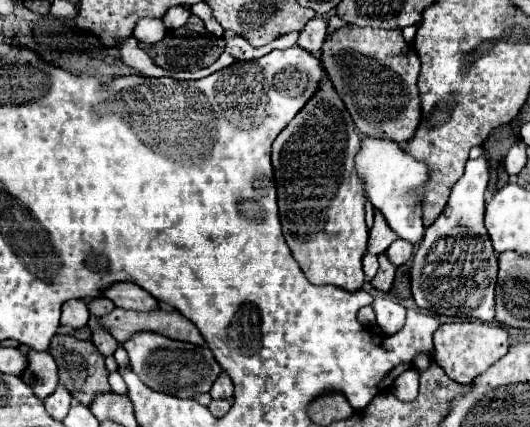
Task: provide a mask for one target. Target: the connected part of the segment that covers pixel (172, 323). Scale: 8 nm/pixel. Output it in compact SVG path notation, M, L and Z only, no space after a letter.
M115 308L107 316L101 316L99 322L111 332L111 336L119 344L127 342L135 332L155 332L197 346L205 344L197 326L191 320L187 320L183 314L179 314L179 310L155 308L151 312L137 312L137 310Z

